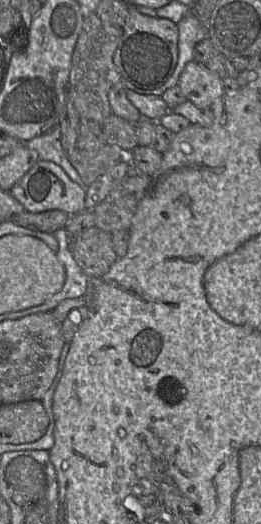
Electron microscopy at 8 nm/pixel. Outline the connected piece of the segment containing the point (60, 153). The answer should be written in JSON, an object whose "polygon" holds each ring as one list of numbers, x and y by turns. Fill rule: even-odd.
{"polygon":[[58,126,50,132,23,142,28,148,37,151,40,160,48,160,59,165,75,183,86,188,77,170,68,160,66,151,61,144,61,133]]}

